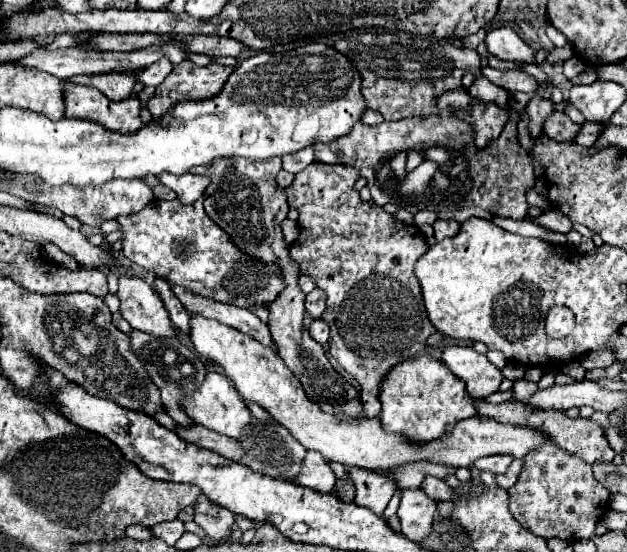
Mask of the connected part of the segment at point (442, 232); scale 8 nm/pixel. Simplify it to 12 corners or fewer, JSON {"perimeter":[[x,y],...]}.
{"perimeter":[[437,218],[435,238],[455,236],[461,224],[457,220]]}

